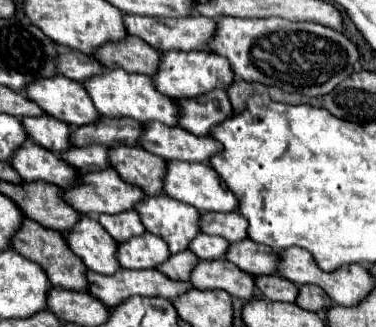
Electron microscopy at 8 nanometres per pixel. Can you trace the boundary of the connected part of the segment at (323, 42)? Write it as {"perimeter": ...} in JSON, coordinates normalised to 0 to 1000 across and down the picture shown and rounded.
{"perimeter":[[[582,55],[572,110],[551,128],[561,159],[598,171],[625,232],[737,263],[758,281],[795,281],[811,294],[875,287],[934,220],[955,183],[949,141],[907,98],[832,73],[774,67],[758,55]]]}

